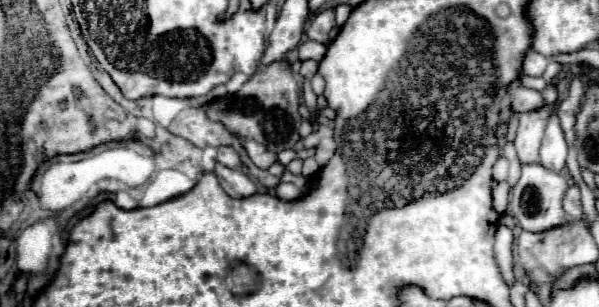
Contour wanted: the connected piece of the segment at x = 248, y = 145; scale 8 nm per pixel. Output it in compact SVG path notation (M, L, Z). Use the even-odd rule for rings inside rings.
M244 140L244 148L248 150L248 156L252 162L260 168L270 168L274 162L278 162L278 154L270 152L266 146L254 142L254 140Z

